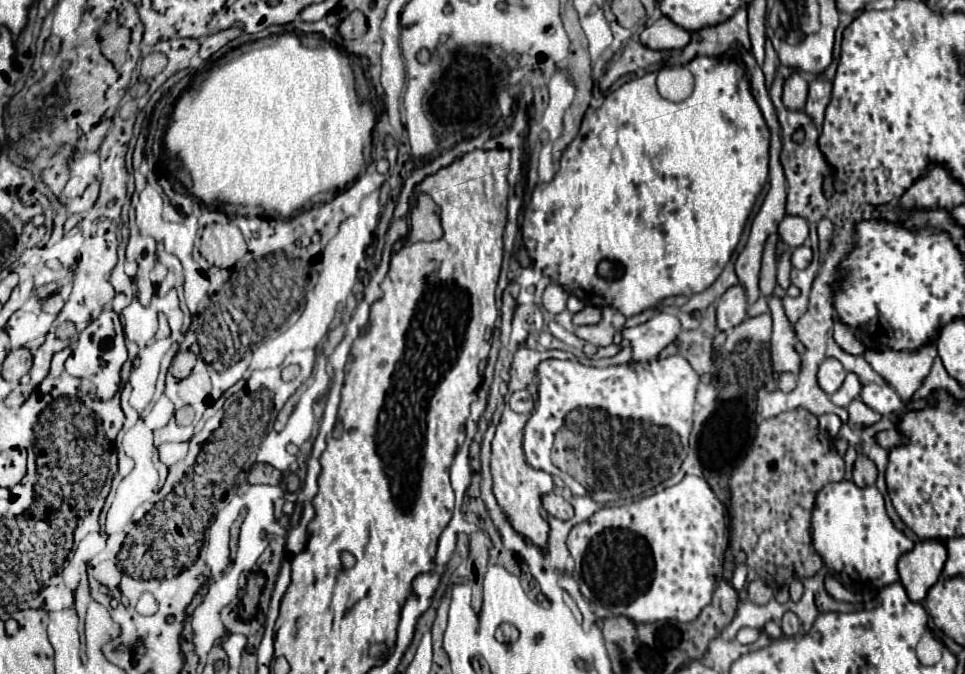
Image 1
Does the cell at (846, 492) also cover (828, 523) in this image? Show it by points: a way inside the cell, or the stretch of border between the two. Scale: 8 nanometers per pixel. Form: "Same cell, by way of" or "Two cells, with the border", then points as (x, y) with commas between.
Same cell, by way of (838, 505)

